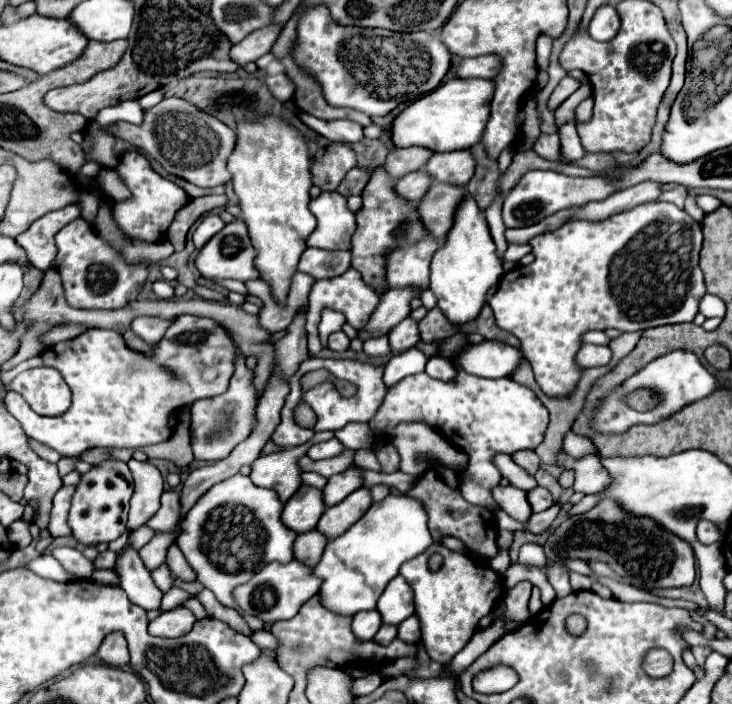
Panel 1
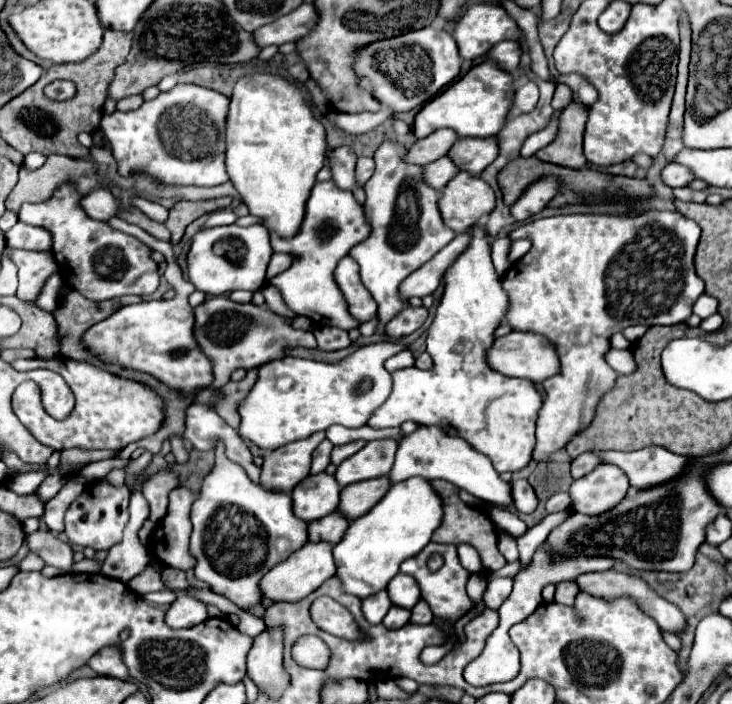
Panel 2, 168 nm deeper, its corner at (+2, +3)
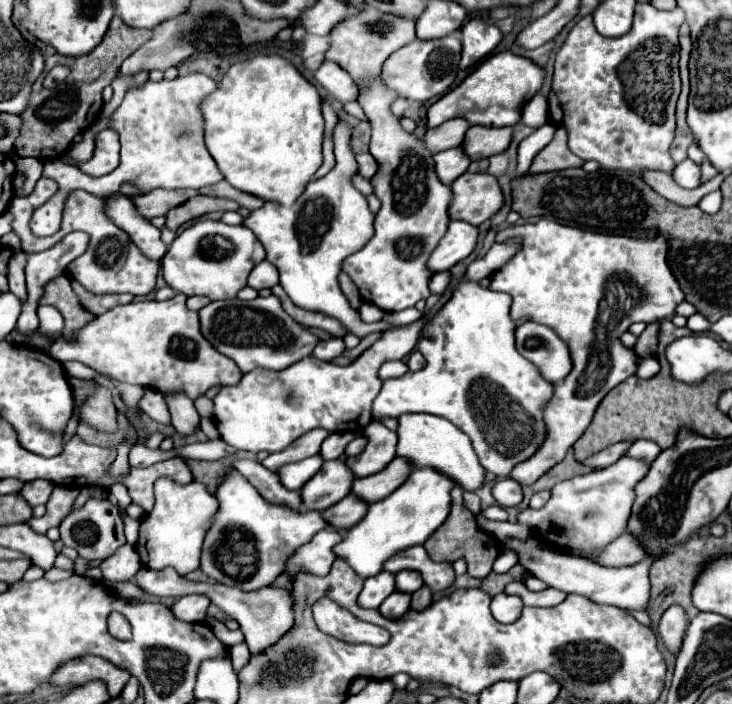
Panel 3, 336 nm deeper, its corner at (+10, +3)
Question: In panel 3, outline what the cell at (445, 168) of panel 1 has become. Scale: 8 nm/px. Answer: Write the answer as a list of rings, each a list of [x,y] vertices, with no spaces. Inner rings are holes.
[[[474,125],[466,133],[466,141],[462,147],[470,155],[470,159],[486,159],[498,155],[508,149],[512,141],[512,127],[484,127]]]

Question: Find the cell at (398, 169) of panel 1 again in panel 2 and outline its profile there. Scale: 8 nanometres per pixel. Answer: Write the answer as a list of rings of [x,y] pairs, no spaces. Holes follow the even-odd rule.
[[[438,129],[434,135],[428,135],[426,139],[418,139],[406,151],[404,161],[412,165],[428,165],[434,159],[444,157],[454,141],[456,139],[454,139],[454,133],[450,133],[450,129]]]

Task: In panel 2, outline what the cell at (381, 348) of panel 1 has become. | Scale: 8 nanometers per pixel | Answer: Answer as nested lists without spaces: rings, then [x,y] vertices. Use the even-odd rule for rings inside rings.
[[[384,141],[374,153],[376,169],[364,185],[364,213],[372,231],[364,241],[350,249],[350,257],[360,265],[364,287],[378,303],[378,335],[384,335],[386,323],[404,307],[404,301],[398,297],[398,285],[402,279],[430,261],[456,237],[456,233],[442,223],[438,211],[440,193],[424,185],[422,167],[404,163],[402,155],[404,147],[396,141]]]

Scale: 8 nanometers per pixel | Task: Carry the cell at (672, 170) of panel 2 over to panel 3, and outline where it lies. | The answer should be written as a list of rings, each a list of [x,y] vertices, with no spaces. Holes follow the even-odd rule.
[[[684,159],[680,165],[676,165],[672,177],[674,177],[674,181],[676,181],[680,187],[684,187],[684,189],[694,189],[694,187],[700,185],[700,177],[702,177],[700,165],[694,163],[692,159]]]

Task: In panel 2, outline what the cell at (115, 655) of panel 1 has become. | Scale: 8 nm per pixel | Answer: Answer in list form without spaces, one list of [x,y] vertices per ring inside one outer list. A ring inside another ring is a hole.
[[[108,645],[100,649],[88,663],[98,675],[108,675],[116,679],[128,679],[128,669],[122,661],[122,649],[118,645]]]

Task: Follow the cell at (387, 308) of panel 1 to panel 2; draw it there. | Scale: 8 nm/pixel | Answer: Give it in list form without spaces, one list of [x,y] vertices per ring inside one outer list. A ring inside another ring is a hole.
[[[460,233],[454,237],[454,241],[450,245],[446,245],[434,259],[430,259],[426,265],[422,265],[420,269],[416,269],[414,273],[410,273],[402,285],[400,285],[400,297],[404,301],[408,301],[410,297],[424,297],[436,291],[436,287],[442,281],[444,271],[448,269],[448,265],[464,251],[466,243],[470,241],[470,233]]]

